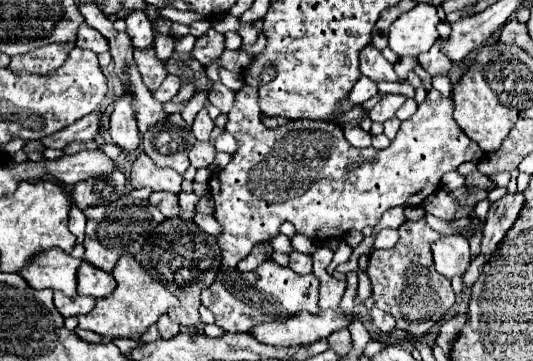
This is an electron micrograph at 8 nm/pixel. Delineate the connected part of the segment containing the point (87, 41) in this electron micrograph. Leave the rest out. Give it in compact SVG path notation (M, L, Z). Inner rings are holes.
M82 24L80 30L78 30L76 46L88 48L88 50L92 50L92 52L96 52L96 54L108 52L108 40L106 40L104 36L100 36L100 32L96 32L94 28L88 28L86 24Z

